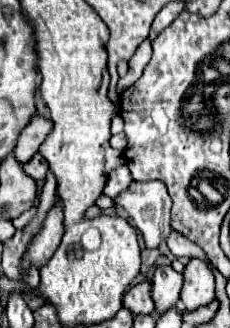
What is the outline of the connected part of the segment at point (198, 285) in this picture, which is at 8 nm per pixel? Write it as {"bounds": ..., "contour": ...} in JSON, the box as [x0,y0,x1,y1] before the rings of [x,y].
{"bounds":[180,258,214,310],"contour":[[[192,258],[184,268],[184,284],[180,300],[186,310],[196,310],[214,300],[214,272],[206,260]]]}

